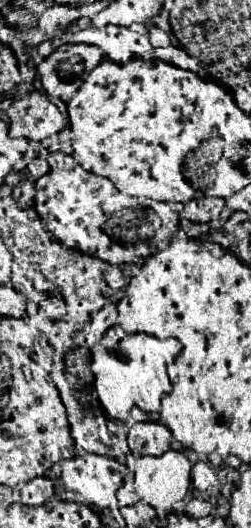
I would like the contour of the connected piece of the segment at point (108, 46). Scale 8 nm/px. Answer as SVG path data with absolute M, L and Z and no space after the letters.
M105 25L101 29L97 27L81 29L75 35L71 35L71 41L95 45L105 57L117 63L129 61L131 57L139 57L149 51L145 35L117 25Z

